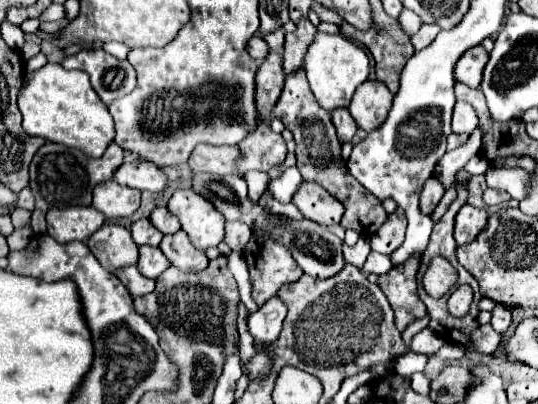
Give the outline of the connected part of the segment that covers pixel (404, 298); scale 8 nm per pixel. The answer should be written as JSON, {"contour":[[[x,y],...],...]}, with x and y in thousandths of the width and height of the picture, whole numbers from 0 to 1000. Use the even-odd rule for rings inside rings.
{"contour":[[[783,629],[768,634],[745,658],[730,658],[723,673],[704,683],[704,708],[723,738],[723,752],[734,772],[738,817],[749,822],[764,797],[794,782],[794,762],[775,728],[775,668],[783,653]]]}

